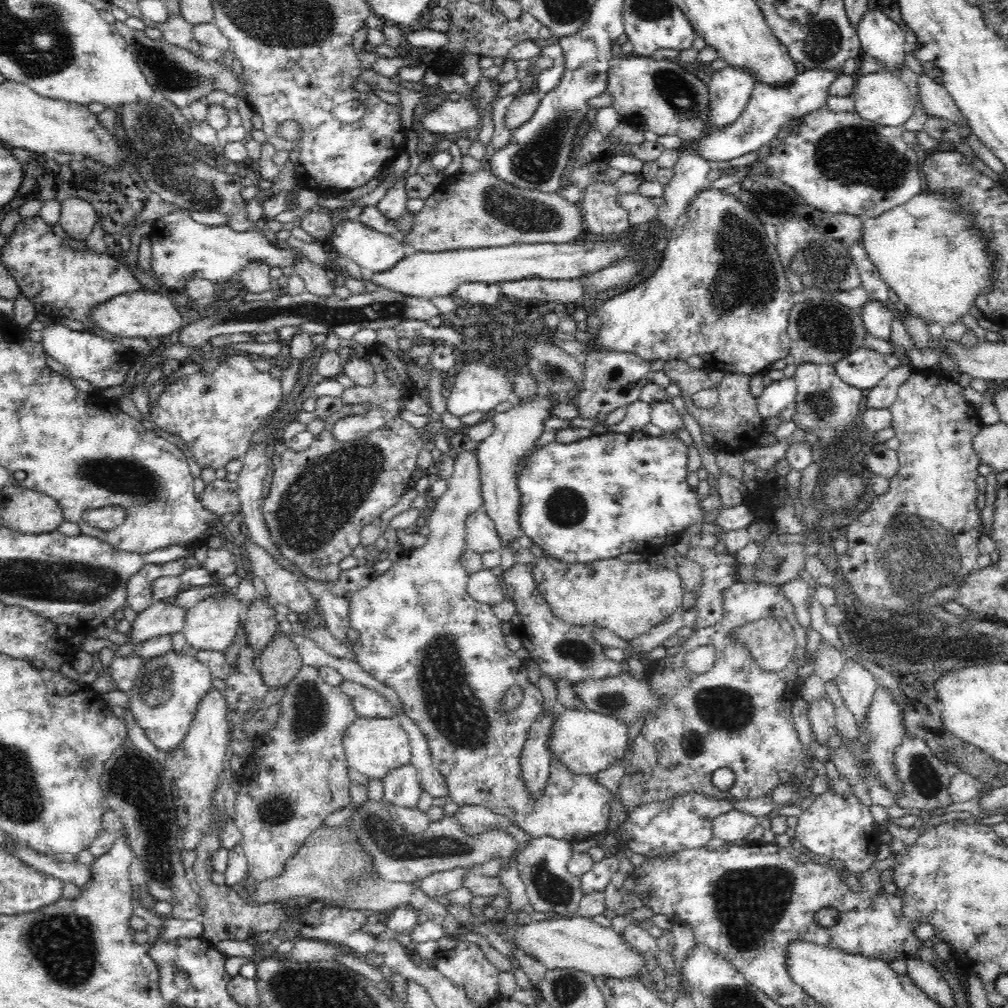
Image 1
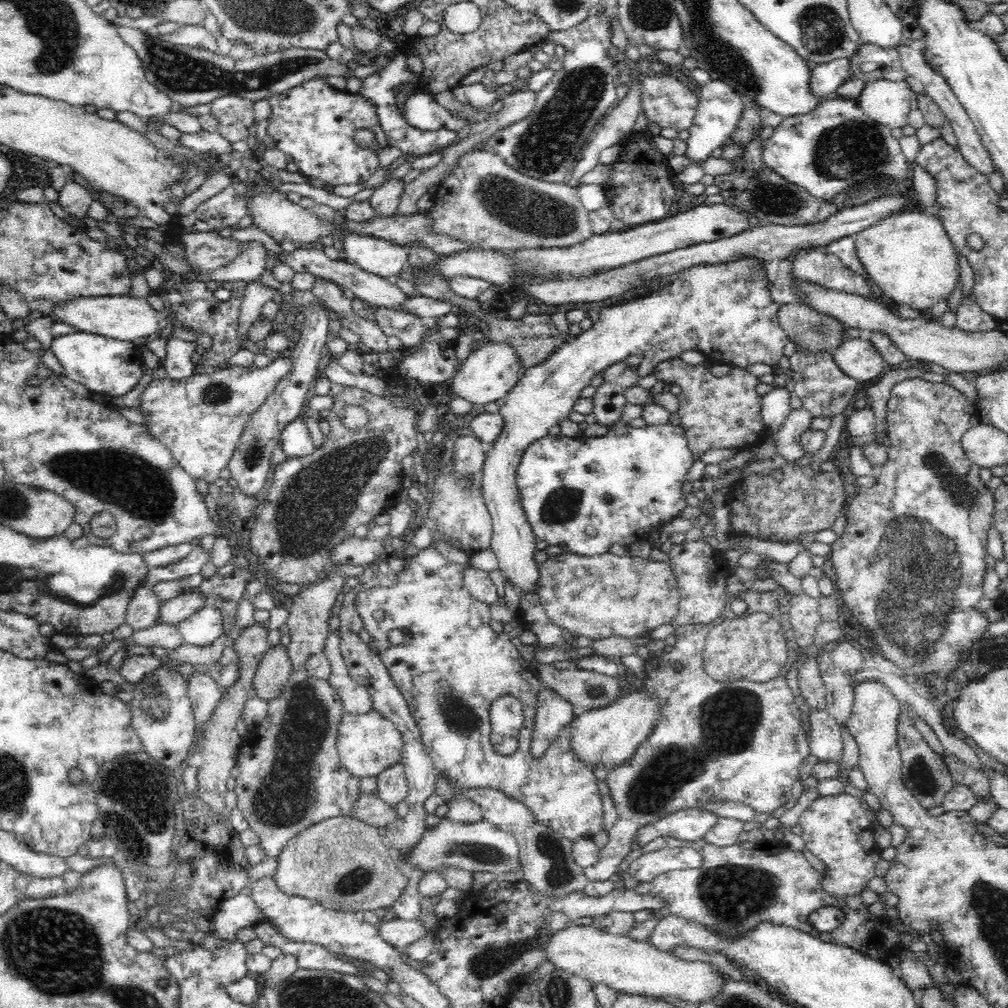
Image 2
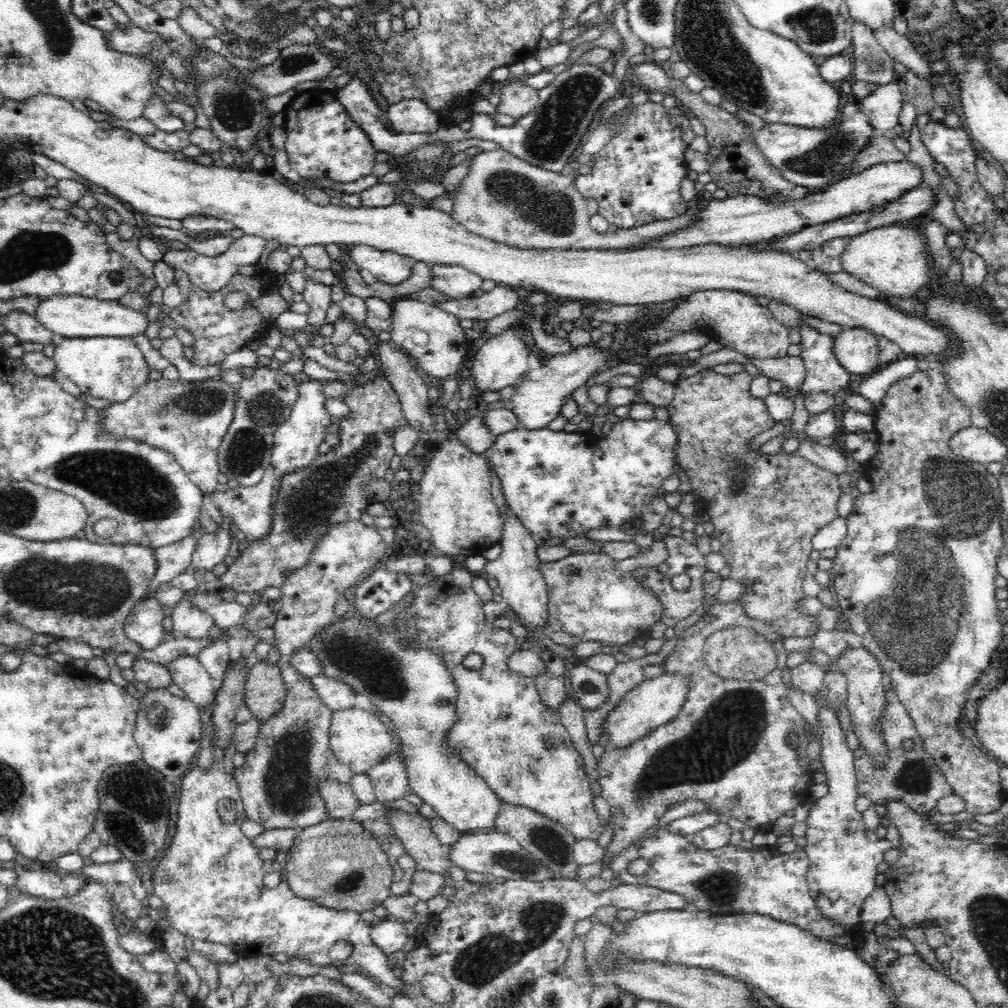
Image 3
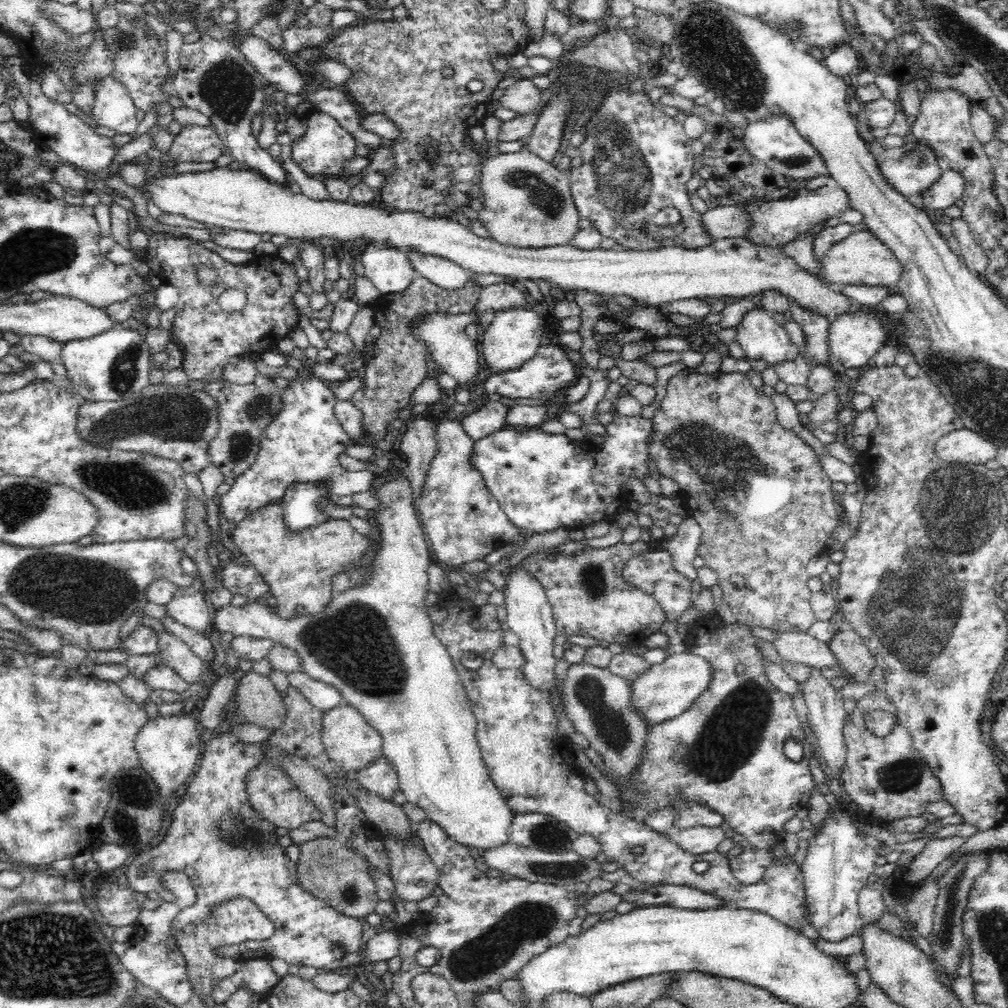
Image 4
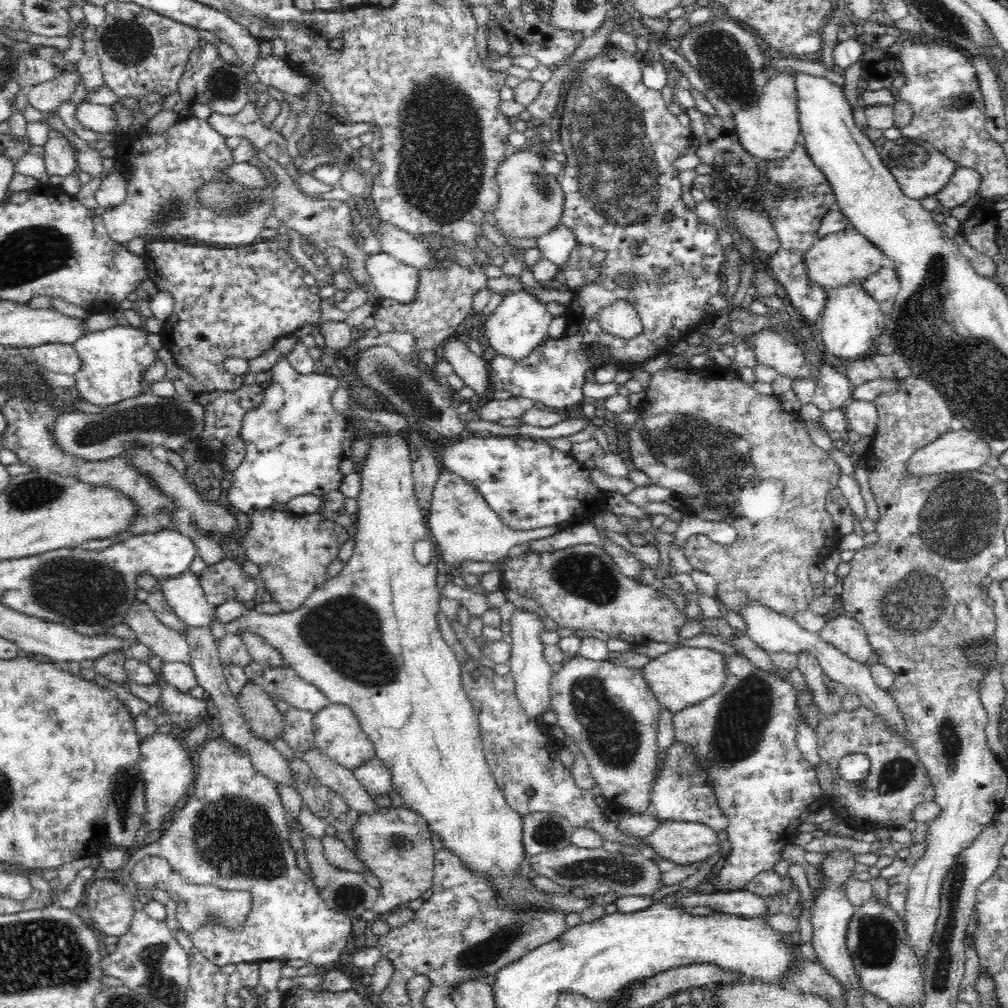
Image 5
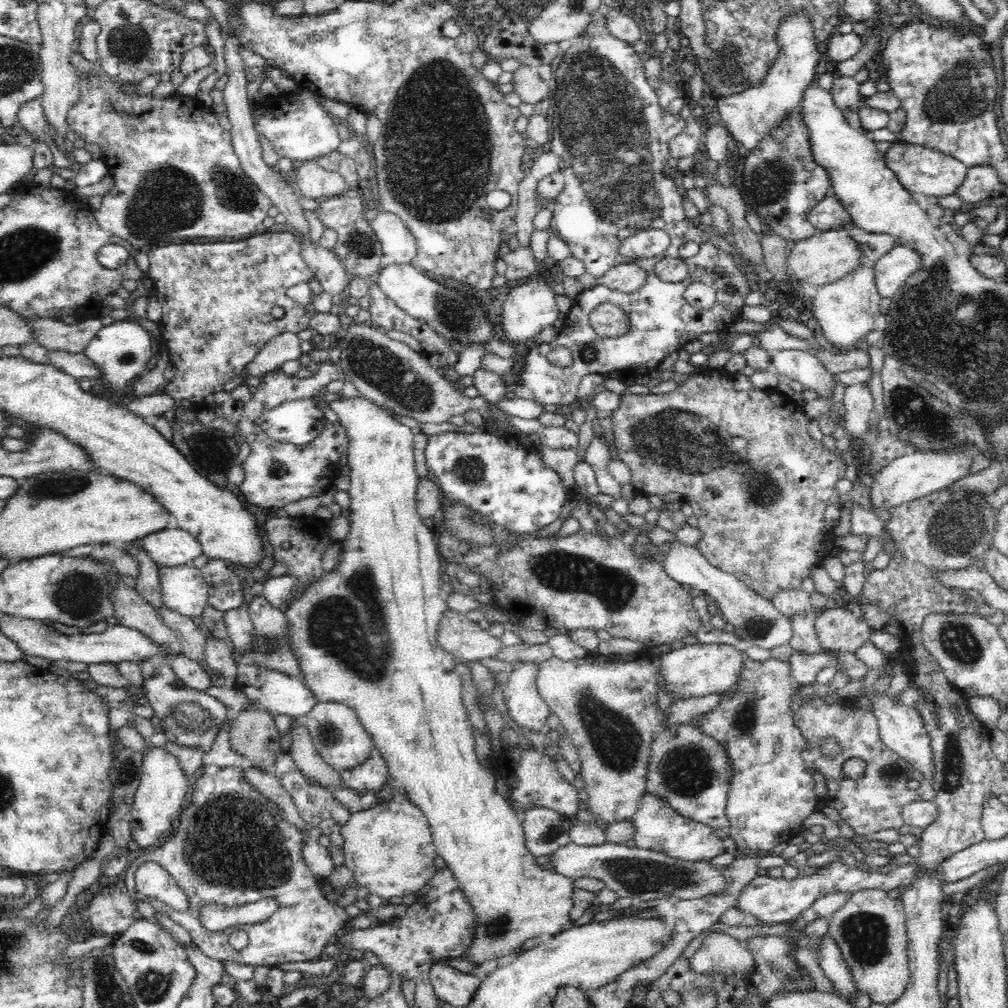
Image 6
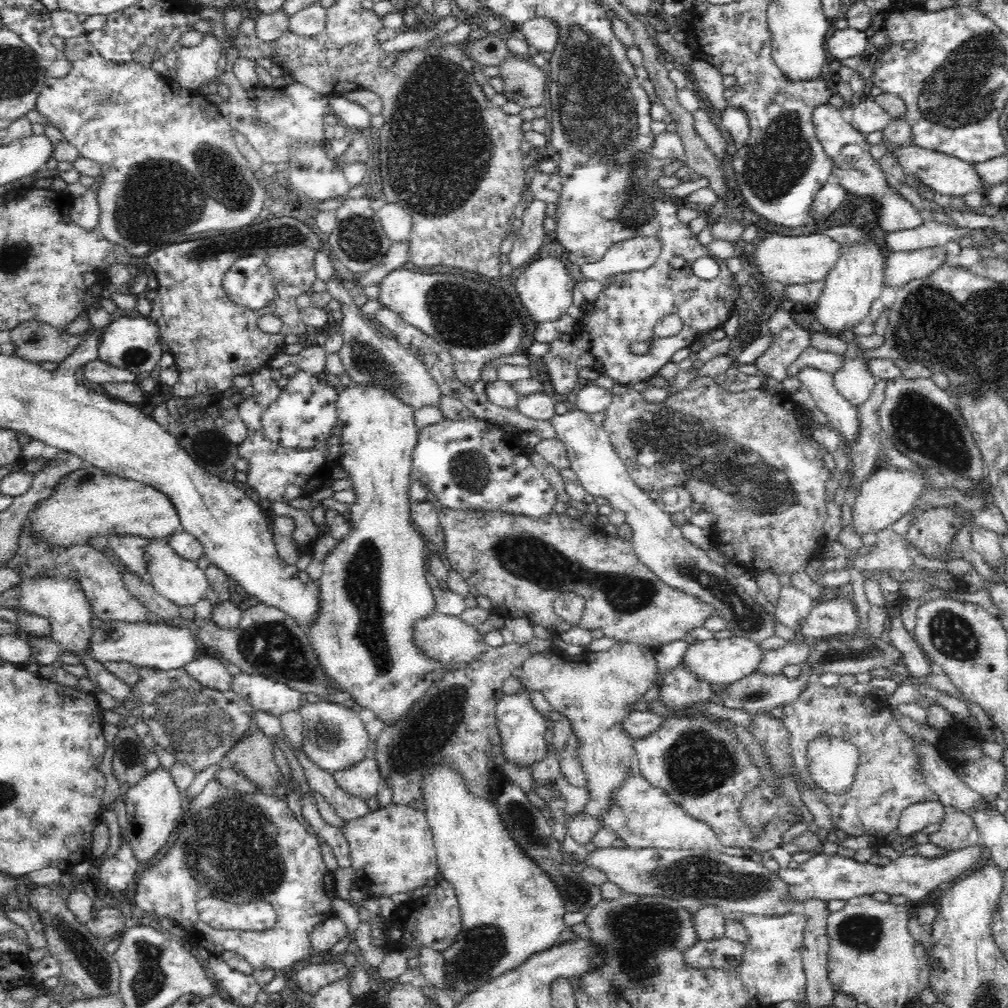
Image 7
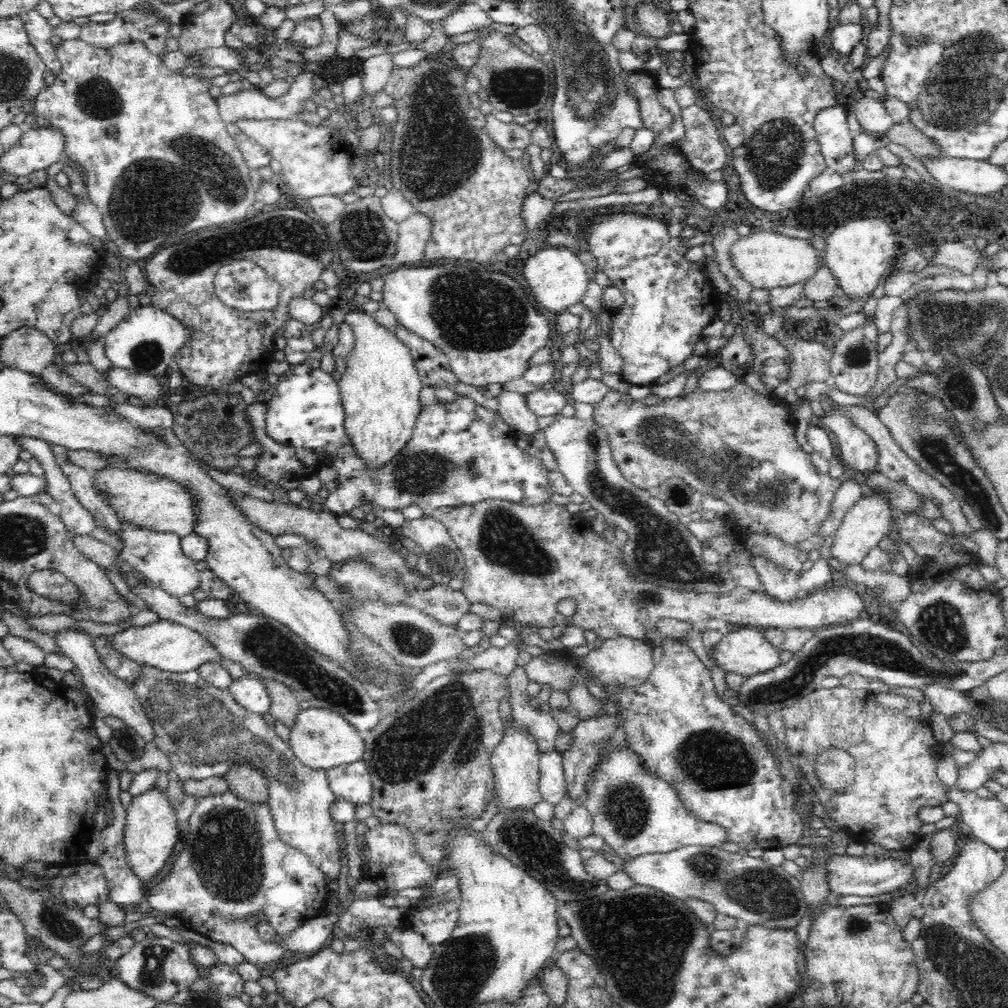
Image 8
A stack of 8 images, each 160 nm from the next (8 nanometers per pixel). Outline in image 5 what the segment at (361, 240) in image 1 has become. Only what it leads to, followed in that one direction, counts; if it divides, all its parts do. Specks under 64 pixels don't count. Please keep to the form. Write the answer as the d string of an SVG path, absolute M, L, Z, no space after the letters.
M384 251L370 255L365 267L371 285L380 298L392 299L405 305L415 300L420 274L417 268L397 261Z

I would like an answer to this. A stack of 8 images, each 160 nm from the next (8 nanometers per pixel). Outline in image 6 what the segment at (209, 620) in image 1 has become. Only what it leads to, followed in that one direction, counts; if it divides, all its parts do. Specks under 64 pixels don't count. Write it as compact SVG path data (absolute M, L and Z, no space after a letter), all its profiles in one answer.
M191 566L160 567L161 595L165 606L183 616L202 617L209 606L210 586L200 569Z

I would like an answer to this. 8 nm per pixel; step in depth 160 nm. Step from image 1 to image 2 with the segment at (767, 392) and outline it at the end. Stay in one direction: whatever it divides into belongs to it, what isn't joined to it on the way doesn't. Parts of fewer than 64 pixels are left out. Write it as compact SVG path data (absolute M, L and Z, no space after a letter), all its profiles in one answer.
M773 387L768 394L761 398L761 417L766 429L775 433L786 420L787 414L792 410L790 406L792 394L786 387Z

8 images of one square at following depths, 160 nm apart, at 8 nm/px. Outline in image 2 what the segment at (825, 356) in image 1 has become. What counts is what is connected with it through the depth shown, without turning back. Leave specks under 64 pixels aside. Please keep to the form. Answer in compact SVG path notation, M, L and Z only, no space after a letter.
M800 303L781 304L778 320L789 340L806 355L820 351L835 352L846 339L844 323Z

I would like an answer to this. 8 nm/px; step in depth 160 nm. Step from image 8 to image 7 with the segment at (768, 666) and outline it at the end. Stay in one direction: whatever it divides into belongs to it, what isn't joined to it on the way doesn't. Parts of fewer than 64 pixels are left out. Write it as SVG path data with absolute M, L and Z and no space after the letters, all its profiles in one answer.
M731 634L723 639L709 639L691 644L682 661L694 671L696 679L704 679L708 685L730 685L752 674L763 661L763 652L758 642L752 642L743 635Z

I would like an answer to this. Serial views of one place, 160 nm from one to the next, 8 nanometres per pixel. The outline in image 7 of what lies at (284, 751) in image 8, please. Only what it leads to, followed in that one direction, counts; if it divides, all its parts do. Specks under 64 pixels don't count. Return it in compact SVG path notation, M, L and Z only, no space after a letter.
M141 667L139 678L140 681L132 687L132 692L142 707L142 718L148 723L152 737L160 744L160 750L174 754L176 761L180 761L180 765L188 765L194 774L223 762L225 754L257 727L256 709L250 703L231 689L220 691L200 685L183 668L163 671Z

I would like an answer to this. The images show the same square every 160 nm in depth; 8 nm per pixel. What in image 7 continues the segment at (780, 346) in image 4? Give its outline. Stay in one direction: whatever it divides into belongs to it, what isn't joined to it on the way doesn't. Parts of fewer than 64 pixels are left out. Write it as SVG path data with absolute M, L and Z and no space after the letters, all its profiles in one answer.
M812 367L802 368L798 380L812 395L811 403L818 406L828 419L828 426L841 432L846 442L852 444L859 433L857 407L852 406L834 386L833 375Z

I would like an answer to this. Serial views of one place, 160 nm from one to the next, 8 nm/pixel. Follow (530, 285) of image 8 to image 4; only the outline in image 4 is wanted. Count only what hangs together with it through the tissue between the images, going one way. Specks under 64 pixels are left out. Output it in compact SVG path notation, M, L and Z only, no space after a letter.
M510 306L495 313L492 322L483 329L482 354L491 372L504 372L522 366L536 356L541 348L540 338L544 334L544 317L529 306Z

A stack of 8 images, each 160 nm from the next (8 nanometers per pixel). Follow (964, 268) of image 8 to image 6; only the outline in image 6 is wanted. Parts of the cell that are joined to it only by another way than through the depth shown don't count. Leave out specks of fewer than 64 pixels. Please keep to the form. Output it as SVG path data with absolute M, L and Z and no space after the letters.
M896 245L874 263L875 285L882 298L892 298L904 281L921 265L919 254L906 246Z

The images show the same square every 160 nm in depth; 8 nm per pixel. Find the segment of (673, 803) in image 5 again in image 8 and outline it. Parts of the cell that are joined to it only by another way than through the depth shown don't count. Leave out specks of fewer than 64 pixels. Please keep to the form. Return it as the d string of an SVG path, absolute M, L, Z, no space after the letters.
M666 638L662 642L662 646L654 648L653 662L656 662L656 666L653 666L654 670L650 672L648 680L639 686L622 688L616 685L604 685L608 686L606 690L622 706L622 719L624 719L623 727L625 728L627 746L630 746L639 755L639 759L643 762L643 765L647 766L652 774L655 774L658 778L662 778L666 782L670 782L675 787L686 810L691 811L692 815L695 815L696 818L704 822L714 822L716 825L724 827L726 833L728 833L728 840L739 844L741 852L745 853L748 850L752 850L752 848L762 848L763 850L767 848L782 849L784 846L788 846L788 844L796 843L804 835L804 832L802 817L792 808L794 806L792 784L786 782L786 780L782 780L778 776L778 768L776 768L774 756L772 756L770 748L762 742L762 738L758 736L758 733L754 732L754 724L750 724L749 721L746 722L744 717L738 715L738 713L734 714L732 706L728 706L726 702L720 700L720 696L714 690L714 682L710 678L710 670L700 662L700 658L686 644L678 644L676 638Z

